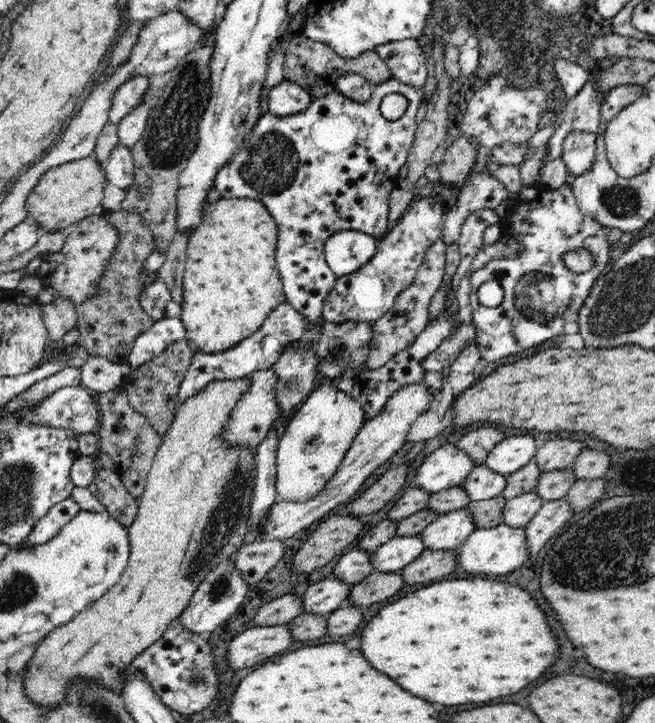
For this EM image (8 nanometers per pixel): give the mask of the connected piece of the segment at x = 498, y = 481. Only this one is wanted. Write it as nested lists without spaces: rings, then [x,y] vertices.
[[[484,464],[475,466],[459,486],[466,489],[471,501],[482,501],[500,496],[506,488],[506,479]]]

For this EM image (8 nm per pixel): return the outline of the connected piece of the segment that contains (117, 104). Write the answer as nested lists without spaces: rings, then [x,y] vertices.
[[[137,76],[127,80],[114,96],[109,112],[109,122],[118,126],[120,121],[143,103],[149,90],[148,77]]]

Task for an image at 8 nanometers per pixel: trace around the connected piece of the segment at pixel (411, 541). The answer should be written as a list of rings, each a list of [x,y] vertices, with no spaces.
[[[419,535],[391,538],[371,554],[372,570],[380,572],[399,572],[412,560],[416,560],[424,550]]]

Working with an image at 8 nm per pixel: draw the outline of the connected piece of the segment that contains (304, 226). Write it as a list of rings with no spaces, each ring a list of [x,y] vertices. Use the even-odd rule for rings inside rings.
[[[394,78],[373,85],[370,100],[365,103],[352,100],[332,87],[328,94],[313,97],[302,112],[294,115],[277,116],[265,110],[256,126],[242,140],[240,148],[214,176],[212,188],[219,192],[220,198],[259,200],[268,209],[278,229],[278,270],[284,284],[285,302],[319,328],[326,296],[338,279],[325,261],[326,239],[345,230],[380,238],[389,230],[389,194],[400,182],[398,172],[407,163],[418,124],[418,110],[424,101],[422,89]],[[394,93],[406,97],[408,105],[403,117],[388,121],[382,117],[380,102],[384,96]]]

